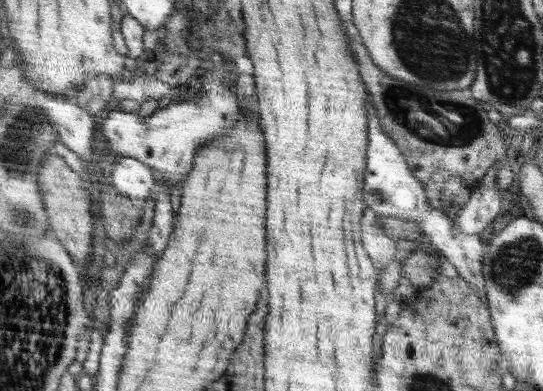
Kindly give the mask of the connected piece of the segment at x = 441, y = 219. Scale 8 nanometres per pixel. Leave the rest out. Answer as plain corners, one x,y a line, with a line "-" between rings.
372,97
369,99
368,130
370,132
370,144
368,148
368,167
366,168
365,178
365,193
367,194
365,196
365,201
367,206
375,211
377,215
384,215
395,219
405,218
420,226
420,232
424,237
425,242
431,244
432,248
441,251
444,258
456,267
459,276
469,284
470,288
473,288
479,294
482,298
482,302
487,305
487,298
482,295
486,292
485,280
482,274
483,260
486,254
486,243
481,242
478,235
468,236
460,234
460,232
453,227
454,224
452,220
448,218
444,212
437,208
428,206
424,187
421,182
418,182
417,178
414,178
414,175
412,175
412,172
408,169
399,146
396,146
396,142
390,140
388,135
380,129
380,119
378,119
376,109
374,109
374,101
372,101

